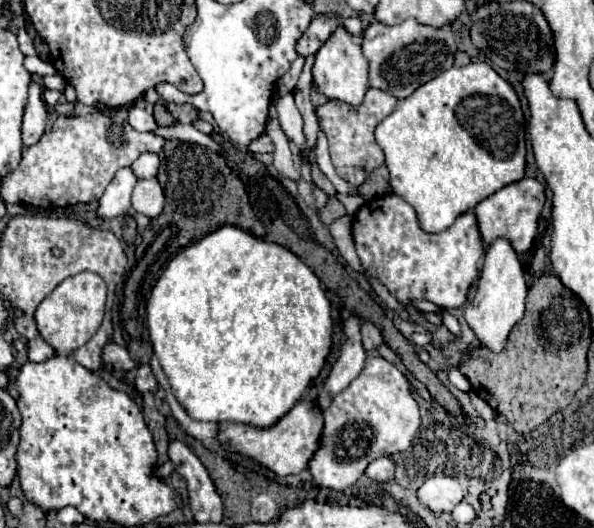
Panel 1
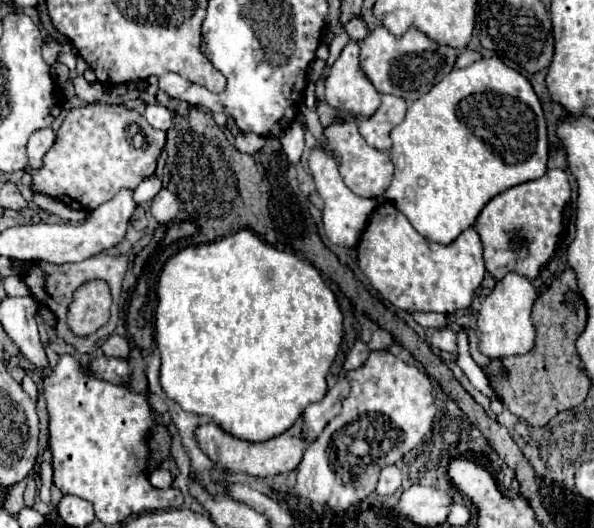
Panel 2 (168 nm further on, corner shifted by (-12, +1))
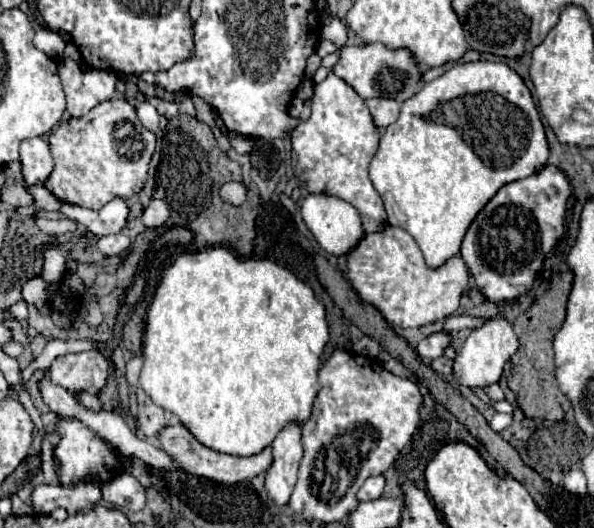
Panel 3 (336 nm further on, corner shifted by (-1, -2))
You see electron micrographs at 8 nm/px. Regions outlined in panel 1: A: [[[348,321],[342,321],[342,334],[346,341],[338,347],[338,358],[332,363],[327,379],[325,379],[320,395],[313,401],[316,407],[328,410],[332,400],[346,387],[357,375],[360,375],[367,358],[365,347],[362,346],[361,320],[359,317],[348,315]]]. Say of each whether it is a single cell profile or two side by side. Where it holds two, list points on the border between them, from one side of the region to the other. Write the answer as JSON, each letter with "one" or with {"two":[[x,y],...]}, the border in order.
{"A":"one"}

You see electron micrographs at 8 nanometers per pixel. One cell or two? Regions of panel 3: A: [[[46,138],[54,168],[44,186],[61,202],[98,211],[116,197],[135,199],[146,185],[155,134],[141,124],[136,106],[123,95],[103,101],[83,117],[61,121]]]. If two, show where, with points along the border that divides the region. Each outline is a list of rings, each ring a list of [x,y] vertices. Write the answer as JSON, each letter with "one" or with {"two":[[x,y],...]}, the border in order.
{"A":"one"}

